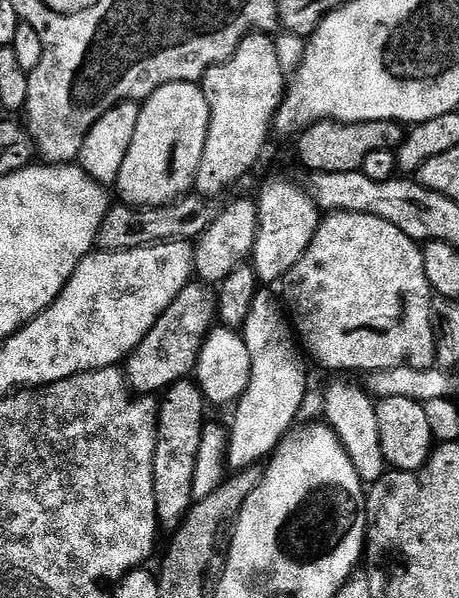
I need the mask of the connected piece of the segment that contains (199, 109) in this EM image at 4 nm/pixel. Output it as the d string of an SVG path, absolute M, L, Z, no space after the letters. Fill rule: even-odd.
M198 82L161 85L161 89L142 100L133 139L129 141L125 161L121 161L119 176L113 184L123 198L120 200L128 207L146 209L164 207L184 198L195 183L207 120L206 97Z

